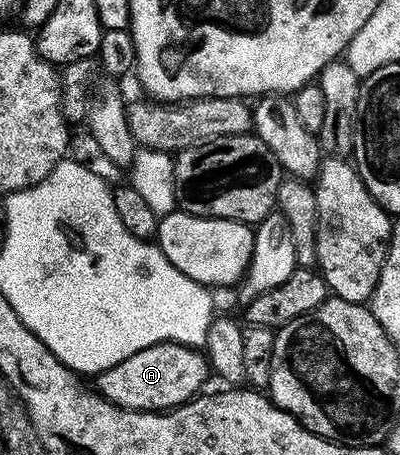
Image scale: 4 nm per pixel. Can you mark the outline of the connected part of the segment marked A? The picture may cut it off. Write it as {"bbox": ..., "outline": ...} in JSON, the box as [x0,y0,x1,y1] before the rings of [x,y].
{"bbox":[94,343,210,411],"outline":[[[156,343],[99,372],[94,387],[114,405],[131,411],[171,411],[189,402],[203,388],[200,386],[208,375],[210,364],[197,348],[186,347],[183,343]]]}

